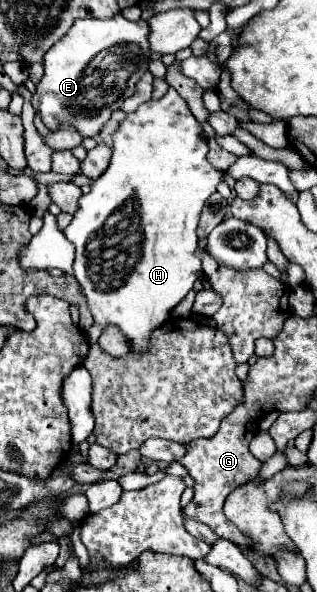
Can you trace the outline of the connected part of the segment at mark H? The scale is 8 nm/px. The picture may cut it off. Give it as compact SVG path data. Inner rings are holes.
M171 86L168 89L168 94L164 98L160 98L160 100L148 100L148 102L140 104L136 112L128 114L126 120L122 122L122 126L118 128L118 134L114 134L114 144L112 144L112 152L114 154L112 154L110 166L106 168L106 172L100 178L96 178L92 182L90 192L84 194L78 200L78 210L74 212L72 222L64 228L66 238L76 246L76 258L74 258L74 264L72 264L74 276L78 280L78 284L82 286L82 294L86 298L88 310L94 316L94 324L86 330L86 336L88 338L100 338L102 332L108 326L116 326L122 332L122 336L128 340L130 354L146 354L150 350L150 346L152 346L150 344L152 332L156 328L160 328L170 318L170 312L194 288L194 282L198 278L202 278L202 260L200 260L200 252L198 252L196 226L198 226L198 216L200 216L200 210L202 210L204 202L208 200L210 194L216 192L216 186L220 184L220 172L214 166L210 166L210 162L206 162L206 150L208 150L208 142L206 142L206 138L202 138L202 128L200 128L198 120L188 110L186 100Z

